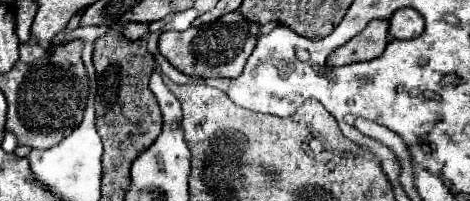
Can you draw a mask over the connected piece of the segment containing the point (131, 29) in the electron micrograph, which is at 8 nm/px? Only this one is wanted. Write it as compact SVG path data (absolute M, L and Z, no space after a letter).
M130 22L130 24L126 24L124 26L124 30L122 30L122 34L128 38L128 40L138 40L142 34L146 34L148 32L148 24L144 24L144 22Z

